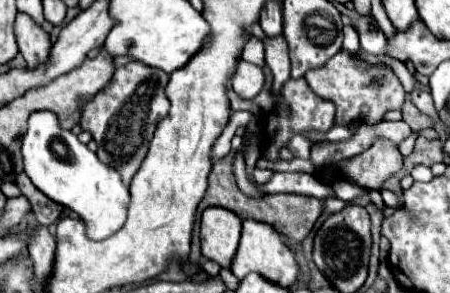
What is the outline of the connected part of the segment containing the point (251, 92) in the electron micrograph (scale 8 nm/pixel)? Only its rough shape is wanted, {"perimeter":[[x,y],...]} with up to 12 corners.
{"perimeter":[[241,61],[231,79],[233,91],[253,99],[263,89],[259,65]]}

